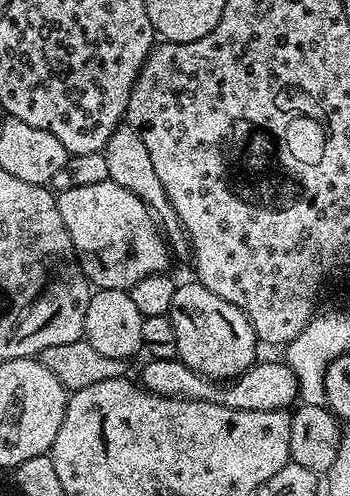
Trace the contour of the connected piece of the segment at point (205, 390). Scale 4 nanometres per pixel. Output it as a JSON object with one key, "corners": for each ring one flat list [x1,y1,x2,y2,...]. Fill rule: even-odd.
{"corners":[[155,358,147,361,147,366,142,370,140,382,153,394,169,398,187,398,197,402,215,402,221,406,236,408,244,412,268,412,293,407,298,398,298,381,292,368,282,360,278,360,278,362,262,361,255,361,254,365,250,366,239,378,217,382,213,378,206,378,203,374,196,373,177,358,168,360]]}

